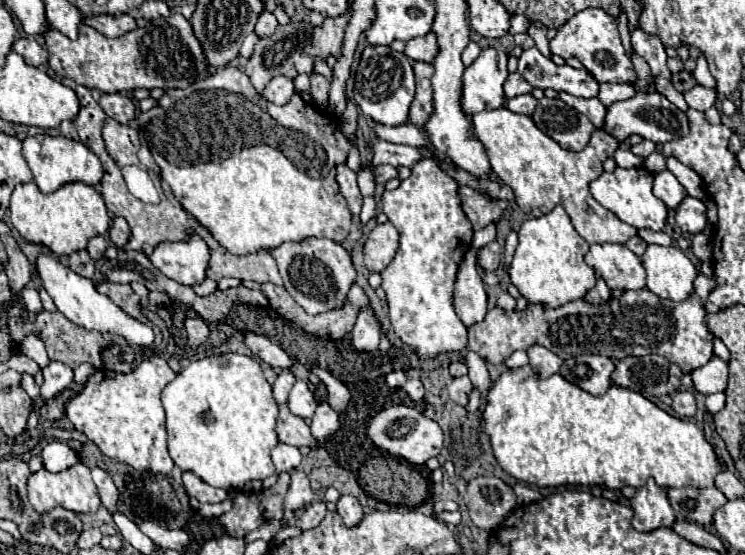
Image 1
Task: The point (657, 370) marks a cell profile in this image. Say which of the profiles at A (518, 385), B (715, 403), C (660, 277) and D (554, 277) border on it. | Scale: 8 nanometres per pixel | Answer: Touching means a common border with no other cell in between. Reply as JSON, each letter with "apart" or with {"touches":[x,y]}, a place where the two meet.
{"A":{"touches":[627,387]},"B":"apart","C":"apart","D":"apart"}

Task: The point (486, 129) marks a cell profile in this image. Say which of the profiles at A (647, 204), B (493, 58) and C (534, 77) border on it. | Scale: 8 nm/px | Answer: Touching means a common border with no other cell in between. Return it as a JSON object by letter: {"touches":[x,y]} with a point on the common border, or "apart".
{"A":{"touches":[606,207]},"B":{"touches":[487,109]},"C":"apart"}

